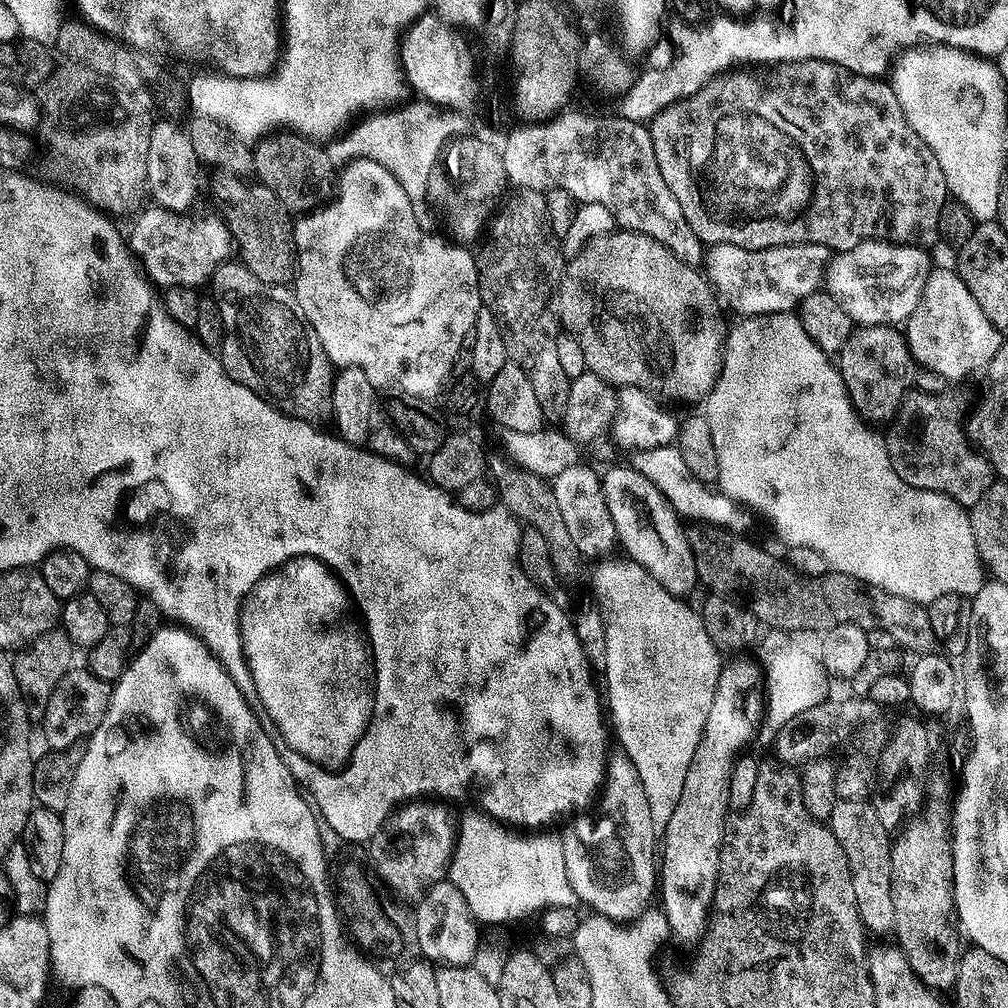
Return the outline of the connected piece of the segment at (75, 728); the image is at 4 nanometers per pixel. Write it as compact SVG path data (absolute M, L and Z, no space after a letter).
M73 666L68 673L54 686L54 694L43 701L44 708L44 740L52 750L69 748L81 743L91 736L92 731L106 718L106 710L110 706L113 685L96 676L86 666Z

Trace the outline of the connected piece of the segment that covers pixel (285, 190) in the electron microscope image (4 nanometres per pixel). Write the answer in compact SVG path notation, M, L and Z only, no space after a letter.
M288 130L269 134L255 145L253 151L255 179L274 190L274 194L287 206L289 213L311 213L321 201L331 197L334 192L333 157L330 152L328 157L324 148L327 147L308 139L307 136L293 134Z

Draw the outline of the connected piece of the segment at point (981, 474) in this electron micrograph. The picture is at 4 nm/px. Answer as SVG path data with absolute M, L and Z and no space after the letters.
M909 391L887 425L888 457L902 482L922 490L946 494L968 510L994 483L994 473L984 452L970 443L965 421L962 418L960 421L959 402L948 395L933 391Z

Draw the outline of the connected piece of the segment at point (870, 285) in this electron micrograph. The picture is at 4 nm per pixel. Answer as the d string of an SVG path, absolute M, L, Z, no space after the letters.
M864 240L845 252L837 252L824 270L823 287L846 310L853 325L891 324L900 326L914 314L924 293L926 278L934 261L922 248L890 244L887 240Z

